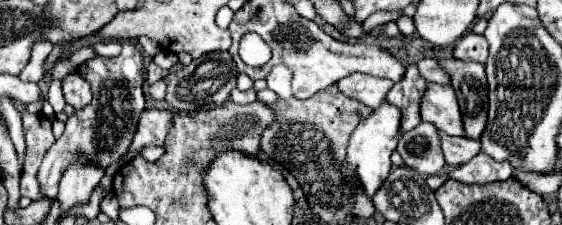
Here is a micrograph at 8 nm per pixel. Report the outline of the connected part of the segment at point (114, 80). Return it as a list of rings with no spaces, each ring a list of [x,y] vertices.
[[[122,42],[122,50],[118,57],[92,57],[84,61],[78,71],[82,79],[86,79],[92,87],[92,103],[84,109],[76,111],[66,121],[64,135],[50,147],[46,153],[40,169],[38,169],[38,183],[40,191],[46,197],[58,195],[58,183],[62,175],[66,173],[66,167],[78,155],[84,155],[84,161],[94,163],[100,169],[106,169],[120,161],[126,151],[130,149],[130,143],[134,139],[134,131],[138,127],[140,113],[146,109],[146,99],[142,93],[144,85],[144,61],[142,53],[133,44]]]

